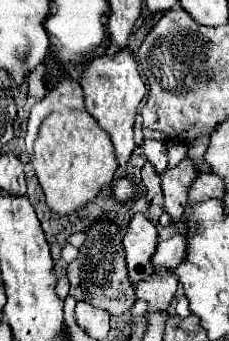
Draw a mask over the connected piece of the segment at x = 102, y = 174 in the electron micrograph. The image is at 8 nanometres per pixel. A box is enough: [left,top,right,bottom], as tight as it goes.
[25,79,119,215]

